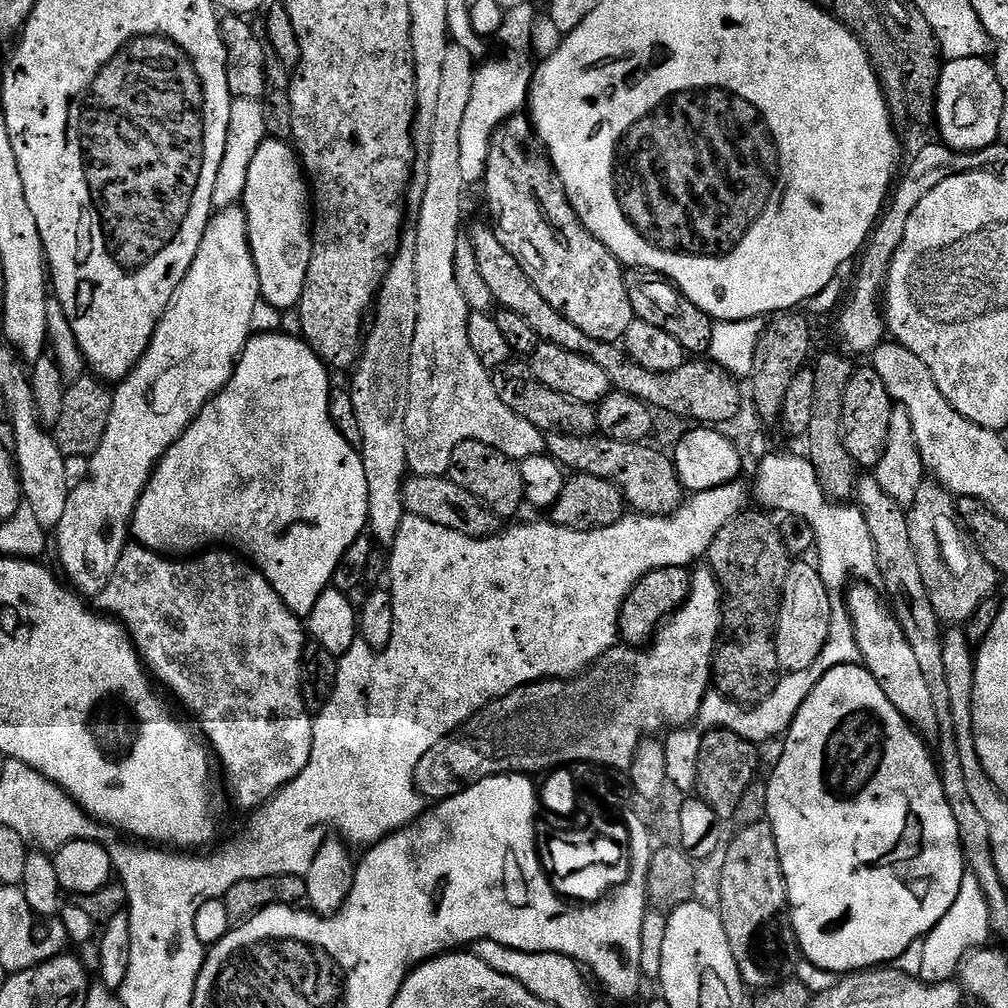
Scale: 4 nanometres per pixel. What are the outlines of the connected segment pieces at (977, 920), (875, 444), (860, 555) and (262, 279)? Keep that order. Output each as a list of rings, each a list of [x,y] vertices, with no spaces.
[[[966,874],[962,878],[962,890],[958,890],[958,898],[954,898],[954,906],[950,906],[950,910],[946,910],[946,918],[942,918],[942,922],[938,922],[938,926],[934,926],[934,930],[928,933],[922,941],[924,949],[920,952],[919,979],[926,984],[949,983],[957,975],[964,957],[973,950],[979,950],[989,943],[988,936],[990,937],[990,929],[988,927],[986,898],[978,886],[978,878],[974,878],[971,874]]]
[[[870,366],[857,367],[850,382],[846,382],[846,394],[842,397],[842,430],[844,445],[853,464],[864,470],[875,470],[886,450],[886,438],[890,434],[890,414],[894,401],[886,390],[882,378]]]
[[[772,450],[768,456],[759,460],[755,467],[755,503],[757,500],[761,504],[757,504],[761,509],[771,510],[773,513],[784,512],[785,517],[806,518],[806,522],[814,526],[816,548],[818,553],[820,552],[818,567],[829,592],[839,593],[839,588],[843,589],[849,583],[848,575],[851,572],[856,575],[856,578],[867,577],[864,575],[867,574],[868,568],[870,572],[870,566],[876,563],[876,551],[874,542],[870,538],[870,526],[866,526],[866,518],[861,514],[859,507],[845,506],[843,503],[833,503],[829,500],[818,482],[812,461],[807,455],[791,456],[788,452]]]
[[[265,138],[250,162],[250,174],[246,174],[246,190],[242,207],[248,223],[248,241],[258,270],[260,295],[266,303],[278,309],[295,308],[306,286],[306,270],[310,270],[312,253],[312,220],[310,219],[310,192],[306,187],[304,169],[291,143]]]

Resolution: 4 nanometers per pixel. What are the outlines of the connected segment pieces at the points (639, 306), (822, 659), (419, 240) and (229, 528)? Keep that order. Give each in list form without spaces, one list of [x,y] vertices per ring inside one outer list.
[[[647,270],[625,271],[624,281],[635,319],[650,322],[650,326],[658,326],[658,330],[666,330],[666,334],[674,337],[684,347],[685,353],[693,357],[700,358],[707,353],[714,321],[702,309],[694,306],[694,302],[687,300],[672,281]]]
[[[840,602],[833,603],[830,634],[826,638],[826,646],[822,646],[822,654],[818,654],[814,666],[810,666],[806,670],[781,675],[775,690],[765,700],[748,707],[737,704],[734,700],[729,700],[727,696],[723,696],[718,691],[710,690],[702,702],[694,726],[678,728],[667,733],[668,740],[663,741],[666,754],[667,783],[672,788],[676,787],[680,792],[691,793],[695,789],[696,763],[698,762],[703,733],[717,732],[720,728],[724,728],[757,746],[763,746],[767,740],[772,740],[775,736],[777,738],[783,737],[792,725],[792,720],[798,714],[798,710],[802,710],[802,702],[806,702],[806,698],[810,698],[814,686],[818,686],[820,679],[838,666],[854,664],[859,660],[860,650],[856,645],[856,635],[852,632],[852,620],[848,616],[847,607]]]
[[[449,43],[446,50],[446,63],[442,66],[442,87],[438,94],[438,111],[434,113],[434,130],[432,131],[432,141],[430,142],[430,162],[428,163],[428,173],[426,174],[426,194],[422,194],[422,202],[418,206],[420,212],[416,216],[416,257],[414,266],[416,267],[416,277],[418,278],[418,326],[414,330],[414,346],[412,347],[412,357],[410,358],[410,394],[408,395],[408,409],[406,410],[406,450],[408,451],[408,466],[413,476],[444,476],[450,466],[450,458],[454,458],[454,450],[462,446],[462,442],[477,440],[483,444],[494,446],[502,454],[506,454],[517,462],[524,461],[532,455],[543,453],[546,448],[546,436],[540,429],[534,427],[526,418],[518,418],[502,398],[498,398],[498,392],[492,385],[492,372],[478,362],[478,354],[474,354],[474,349],[470,346],[470,334],[468,333],[468,313],[470,311],[466,298],[462,298],[462,290],[458,290],[458,282],[454,278],[454,250],[458,250],[458,238],[462,234],[460,228],[460,207],[464,204],[464,192],[466,186],[462,182],[462,169],[459,160],[460,144],[458,138],[462,135],[462,117],[466,115],[466,105],[470,102],[470,90],[474,90],[474,74],[477,65],[474,63],[470,54],[463,50],[462,46]]]
[[[281,331],[253,335],[236,363],[230,382],[190,422],[182,438],[178,438],[178,442],[174,442],[174,446],[164,452],[163,458],[148,479],[130,521],[130,532],[135,543],[169,558],[188,558],[213,546],[227,546],[251,562],[267,578],[270,586],[274,586],[282,602],[286,602],[293,614],[307,618],[314,610],[314,602],[318,602],[325,588],[331,585],[334,570],[338,570],[338,562],[342,562],[342,554],[350,550],[350,546],[358,537],[365,535],[368,527],[368,487],[364,457],[350,446],[350,442],[346,442],[346,438],[342,438],[342,434],[338,434],[334,422],[330,422],[328,375],[330,372],[324,361],[316,357],[312,347],[301,337],[286,336]]]

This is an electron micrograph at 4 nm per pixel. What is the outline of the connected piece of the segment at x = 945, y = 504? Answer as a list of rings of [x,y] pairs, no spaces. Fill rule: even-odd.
[[[926,482],[918,490],[918,494],[914,498],[914,502],[910,506],[908,512],[908,525],[910,526],[910,542],[914,545],[914,555],[918,557],[918,566],[922,566],[922,582],[926,582],[926,594],[930,594],[930,606],[934,606],[934,614],[940,619],[941,625],[944,626],[964,626],[972,619],[972,615],[978,610],[978,606],[982,606],[982,602],[986,602],[993,595],[992,592],[996,588],[996,580],[998,574],[994,570],[994,566],[990,566],[990,562],[986,562],[986,558],[981,554],[979,548],[972,543],[971,539],[966,535],[965,529],[962,527],[956,514],[956,500],[951,492],[946,491],[941,484],[935,482]]]

